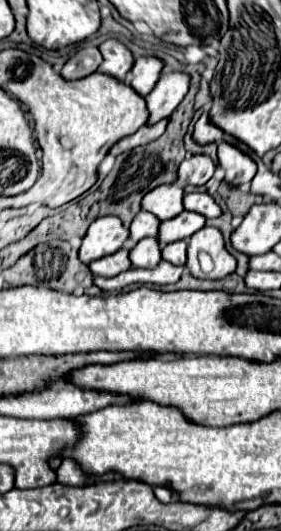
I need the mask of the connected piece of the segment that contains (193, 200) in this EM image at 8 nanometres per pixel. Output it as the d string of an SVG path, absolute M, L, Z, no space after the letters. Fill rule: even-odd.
M192 192L184 196L184 208L190 212L198 212L206 218L218 218L222 216L220 206L214 202L214 198L208 192Z

